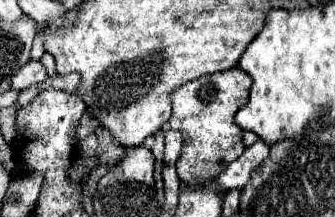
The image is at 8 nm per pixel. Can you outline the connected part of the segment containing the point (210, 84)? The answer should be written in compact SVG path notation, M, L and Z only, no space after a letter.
M230 68L226 72L200 76L198 80L184 84L170 94L172 100L170 128L180 130L184 136L184 146L176 162L176 170L182 182L200 184L200 180L214 178L224 170L214 166L226 164L244 152L242 128L234 122L234 116L248 102L250 86L252 78L244 70Z

